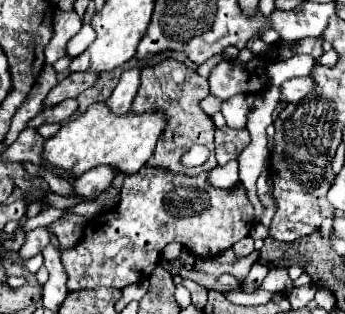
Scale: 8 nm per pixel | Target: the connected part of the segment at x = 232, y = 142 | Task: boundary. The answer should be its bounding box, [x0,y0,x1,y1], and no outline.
[216,126,250,166]

